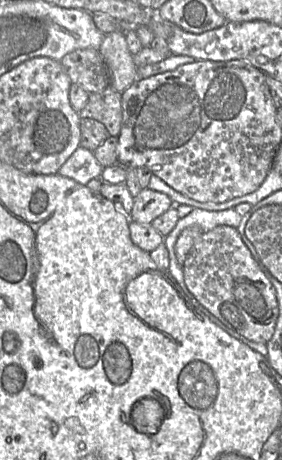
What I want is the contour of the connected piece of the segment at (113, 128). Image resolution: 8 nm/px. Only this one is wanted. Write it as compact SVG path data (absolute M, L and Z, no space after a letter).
M112 87L98 93L90 93L86 106L80 111L80 118L91 118L102 123L110 136L119 137L122 124L122 94Z

